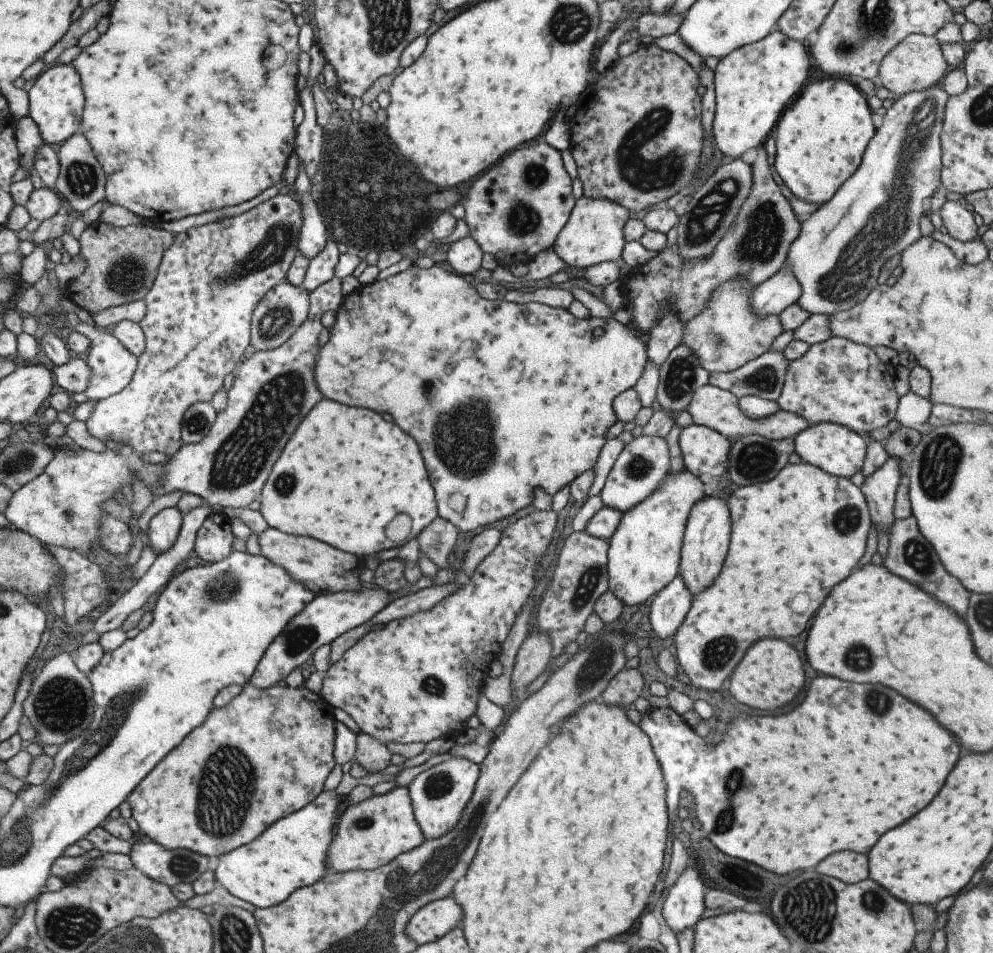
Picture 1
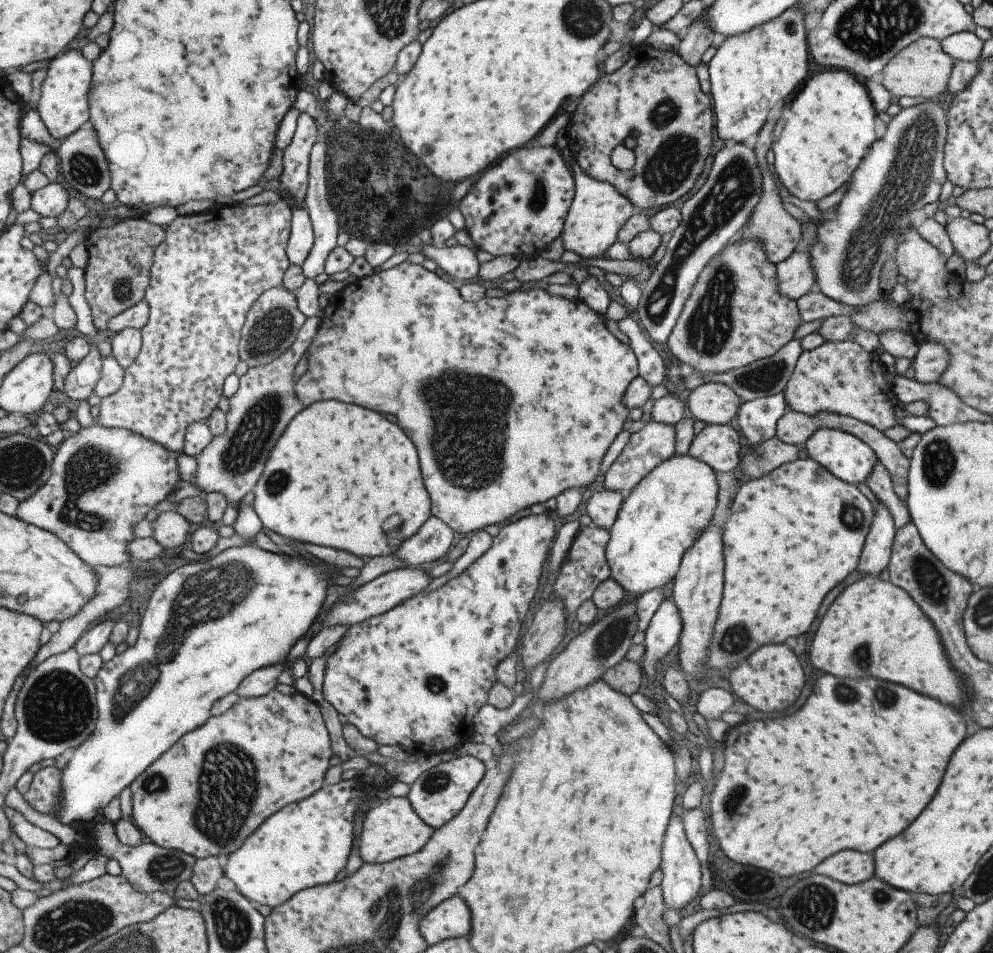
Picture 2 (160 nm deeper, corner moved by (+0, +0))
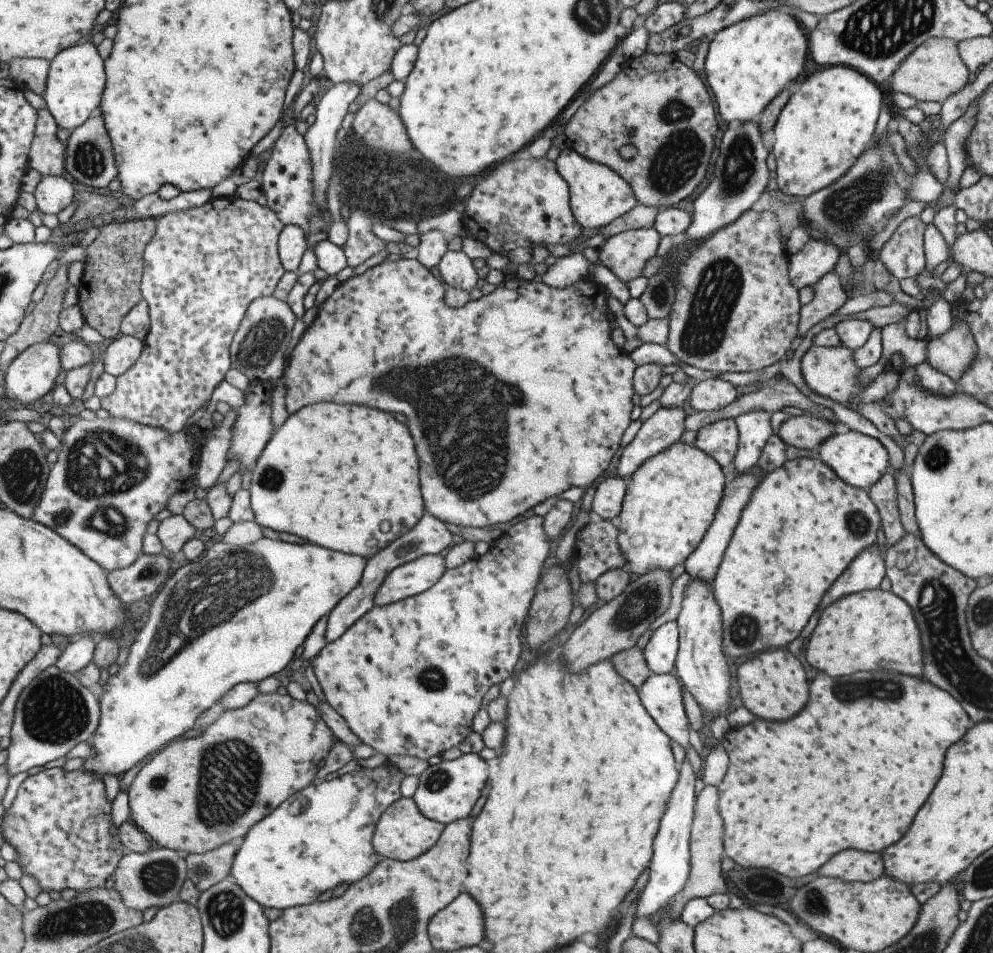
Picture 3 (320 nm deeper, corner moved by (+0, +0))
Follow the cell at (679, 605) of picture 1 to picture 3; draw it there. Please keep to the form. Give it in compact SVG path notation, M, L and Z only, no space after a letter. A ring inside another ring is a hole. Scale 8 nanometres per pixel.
M676 622L664 623L651 634L642 655L651 673L669 673L674 666L678 649Z

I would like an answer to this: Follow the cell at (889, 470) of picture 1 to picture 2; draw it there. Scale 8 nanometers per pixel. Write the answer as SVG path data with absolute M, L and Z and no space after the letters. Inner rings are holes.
M878 502L873 509L873 519L856 566L861 577L878 577L881 570L888 566L894 535L893 518L885 506Z

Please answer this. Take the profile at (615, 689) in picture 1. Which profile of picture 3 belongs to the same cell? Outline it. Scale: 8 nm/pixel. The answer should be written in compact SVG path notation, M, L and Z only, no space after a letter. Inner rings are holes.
M633 645L631 648L616 652L611 658L613 668L629 684L636 689L650 675L650 670L645 664L642 650Z

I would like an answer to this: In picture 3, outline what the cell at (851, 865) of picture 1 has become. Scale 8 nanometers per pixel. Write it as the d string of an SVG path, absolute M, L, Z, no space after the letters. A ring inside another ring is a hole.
M843 850L816 870L819 877L868 883L884 874L880 853Z

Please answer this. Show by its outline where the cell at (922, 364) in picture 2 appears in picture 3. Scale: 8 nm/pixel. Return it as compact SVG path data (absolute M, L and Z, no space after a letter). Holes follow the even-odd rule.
M963 319L952 321L948 331L941 336L933 338L925 338L926 344L926 360L933 368L939 372L946 374L955 384L957 384L960 376L972 365L972 361L976 357L976 344L971 334L970 328Z

